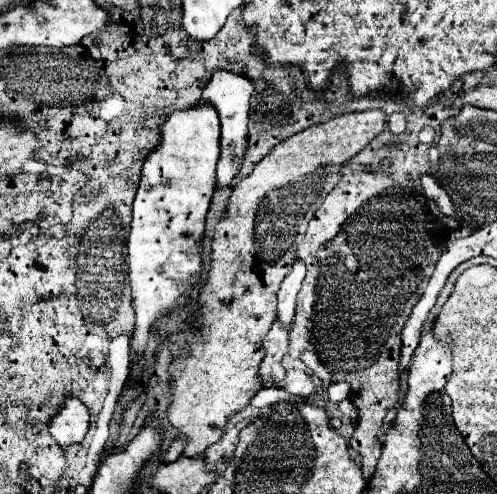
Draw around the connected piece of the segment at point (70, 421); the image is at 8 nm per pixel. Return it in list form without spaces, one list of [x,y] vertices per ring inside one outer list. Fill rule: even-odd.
[[[67,397],[61,411],[49,423],[49,431],[61,447],[81,443],[85,439],[87,429],[89,429],[89,411],[75,397]]]

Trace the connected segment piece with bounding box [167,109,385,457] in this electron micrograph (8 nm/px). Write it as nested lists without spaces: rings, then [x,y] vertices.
[[[363,111],[347,113],[325,123],[313,125],[281,143],[277,143],[267,157],[263,157],[249,177],[241,179],[233,189],[227,215],[217,223],[213,237],[213,261],[209,271],[209,281],[203,285],[201,293],[201,319],[199,331],[189,331],[185,325],[179,333],[173,335],[177,341],[173,349],[171,377],[173,377],[173,401],[167,409],[171,425],[177,427],[179,435],[187,437],[187,447],[183,455],[193,457],[203,453],[209,445],[221,439],[227,415],[241,411],[251,395],[261,389],[257,381],[259,363],[265,355],[263,339],[275,321],[277,309],[277,291],[281,281],[291,271],[295,261],[295,249],[301,241],[315,209],[323,203],[325,195],[339,181],[339,169],[351,157],[355,157],[363,147],[367,147],[385,127],[383,111]]]

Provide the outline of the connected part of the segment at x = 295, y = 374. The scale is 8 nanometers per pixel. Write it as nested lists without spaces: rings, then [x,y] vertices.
[[[287,371],[287,379],[281,383],[281,387],[293,395],[309,397],[315,393],[313,379],[305,371]]]

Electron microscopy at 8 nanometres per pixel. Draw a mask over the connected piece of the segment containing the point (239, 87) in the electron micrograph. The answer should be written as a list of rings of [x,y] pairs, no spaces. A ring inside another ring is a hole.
[[[215,71],[209,85],[203,89],[203,103],[215,105],[221,121],[221,157],[217,163],[217,181],[219,185],[229,185],[239,175],[245,151],[247,151],[247,123],[249,123],[249,99],[253,93],[253,81],[243,75]]]

